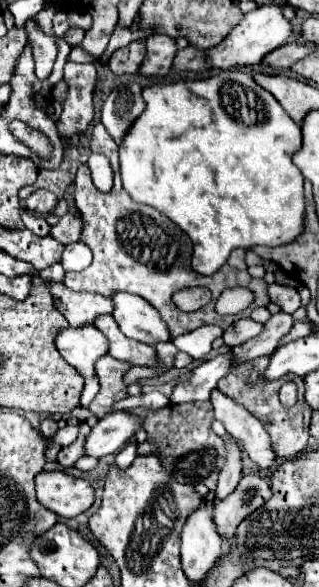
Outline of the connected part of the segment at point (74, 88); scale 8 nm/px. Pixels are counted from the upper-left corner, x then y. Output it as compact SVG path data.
M65 64L65 82L69 84L69 96L63 104L63 114L57 122L59 136L83 134L93 120L93 86L95 66L89 64Z

